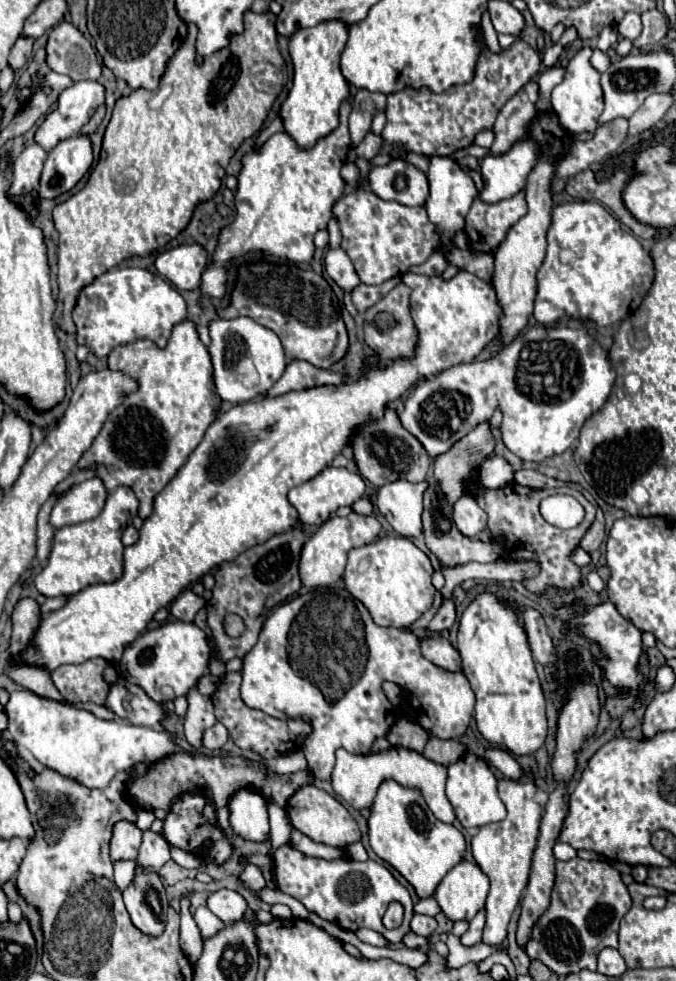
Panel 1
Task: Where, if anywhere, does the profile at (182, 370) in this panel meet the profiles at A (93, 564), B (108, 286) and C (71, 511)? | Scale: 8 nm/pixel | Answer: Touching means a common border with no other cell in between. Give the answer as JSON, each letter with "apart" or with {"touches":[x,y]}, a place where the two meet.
{"A":{"touches":[133,494]},"B":{"touches":[149,339]},"C":{"touches":[103,482]}}

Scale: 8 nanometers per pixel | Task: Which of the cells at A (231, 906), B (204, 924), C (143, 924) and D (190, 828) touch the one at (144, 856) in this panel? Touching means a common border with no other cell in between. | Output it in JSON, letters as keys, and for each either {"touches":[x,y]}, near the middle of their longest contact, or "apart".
{"A":"apart","B":"apart","C":{"touches":[145,872]},"D":{"touches":[165,839]}}

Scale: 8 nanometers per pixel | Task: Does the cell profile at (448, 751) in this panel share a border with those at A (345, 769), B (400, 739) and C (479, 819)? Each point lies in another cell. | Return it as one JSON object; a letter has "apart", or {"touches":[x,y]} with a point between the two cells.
{"A":{"touches":[434,761]},"B":{"touches":[425,745]},"C":{"touches":[457,759]}}

